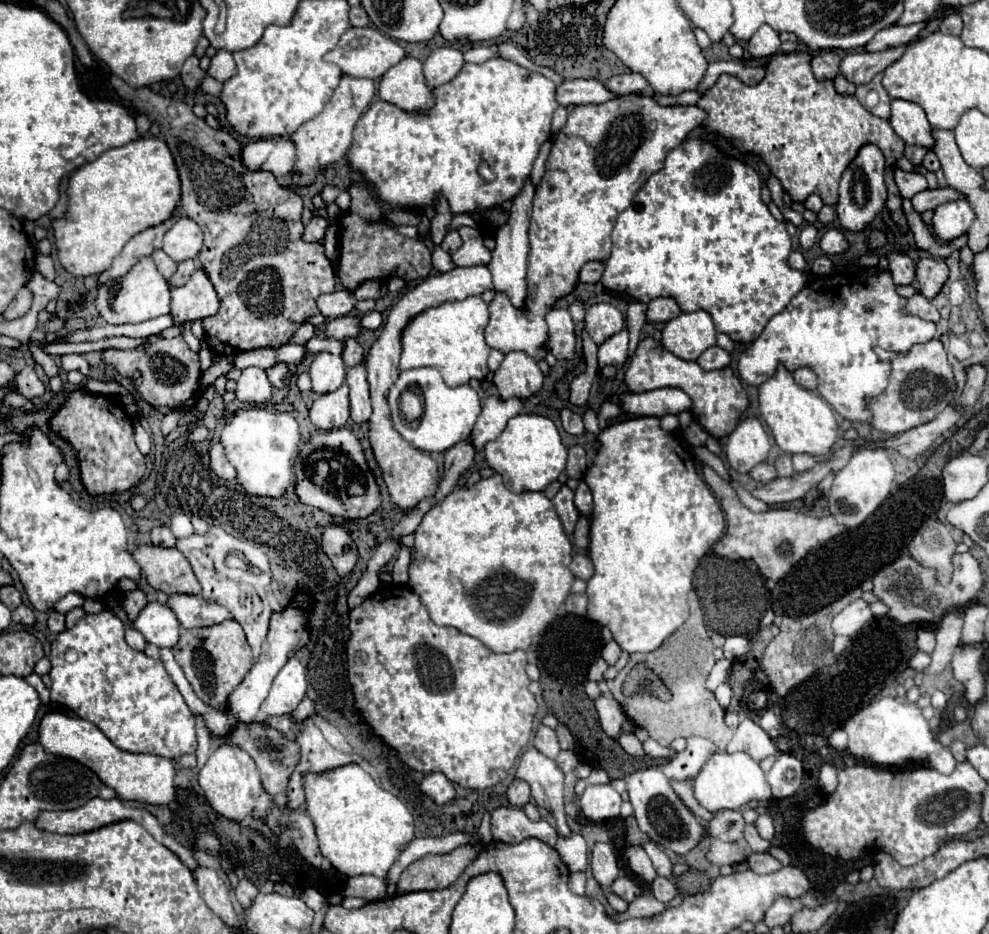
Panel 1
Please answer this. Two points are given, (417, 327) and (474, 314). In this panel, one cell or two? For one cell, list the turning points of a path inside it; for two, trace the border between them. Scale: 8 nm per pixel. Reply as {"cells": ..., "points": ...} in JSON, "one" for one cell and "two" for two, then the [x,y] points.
{"cells":"one","points":[[447,320],[467,308],[477,311]]}

